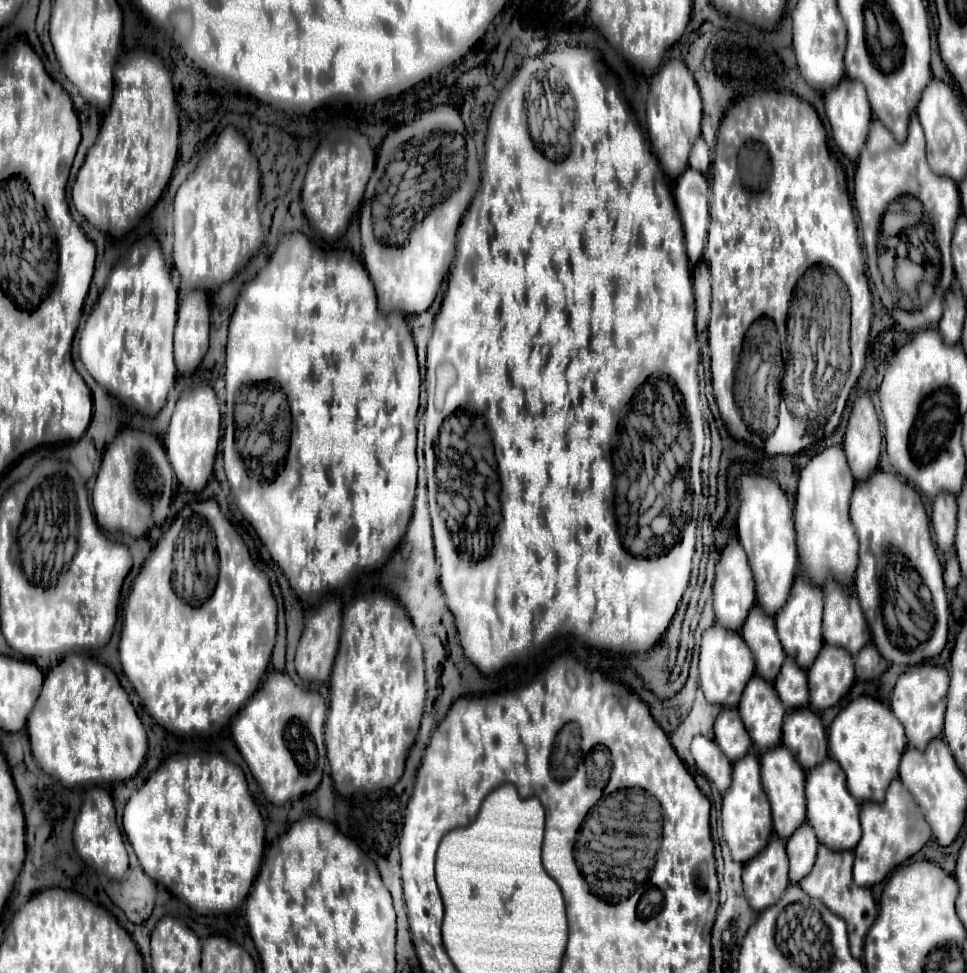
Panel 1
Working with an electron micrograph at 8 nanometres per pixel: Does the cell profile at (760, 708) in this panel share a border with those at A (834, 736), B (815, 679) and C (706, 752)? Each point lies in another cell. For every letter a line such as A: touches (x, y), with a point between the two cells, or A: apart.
A: apart
B: apart
C: apart

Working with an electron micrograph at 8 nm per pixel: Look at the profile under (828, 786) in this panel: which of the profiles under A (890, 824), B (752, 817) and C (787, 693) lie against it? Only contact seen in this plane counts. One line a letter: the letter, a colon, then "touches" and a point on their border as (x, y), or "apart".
A: touches (860, 825)
B: apart
C: apart

